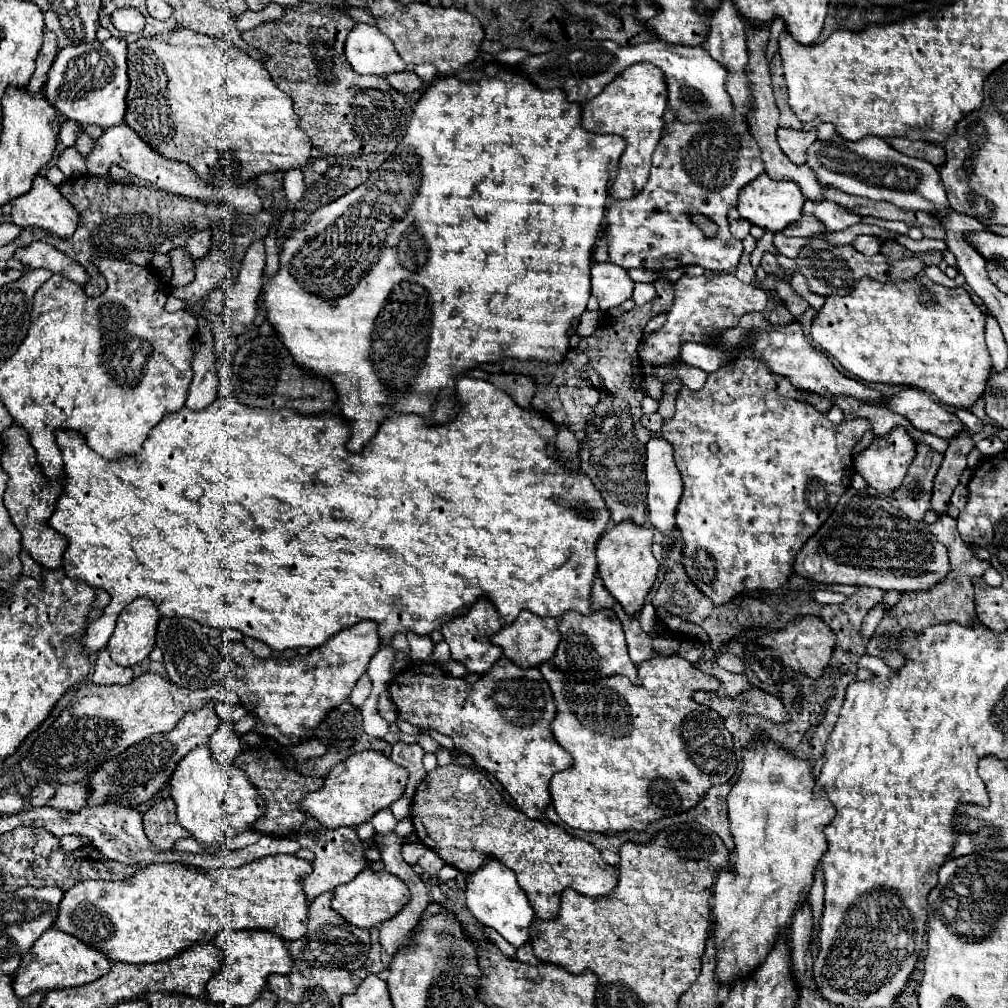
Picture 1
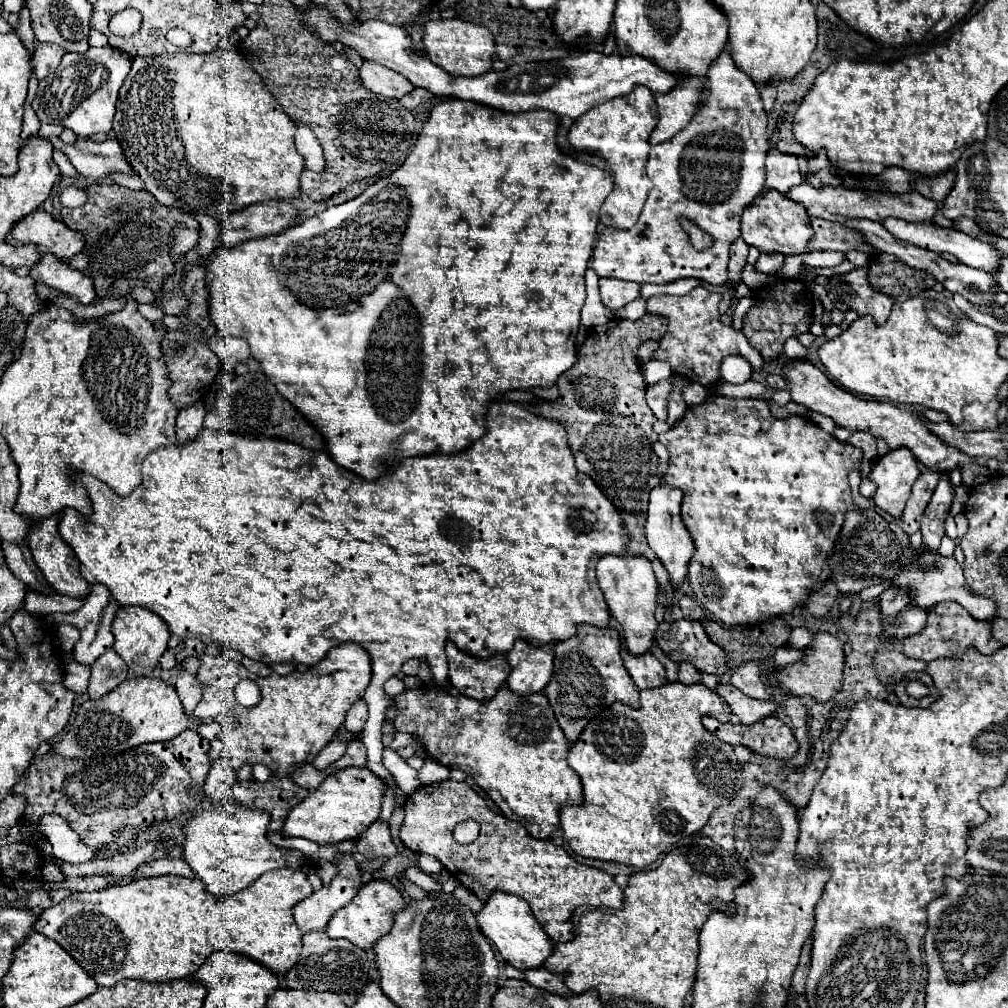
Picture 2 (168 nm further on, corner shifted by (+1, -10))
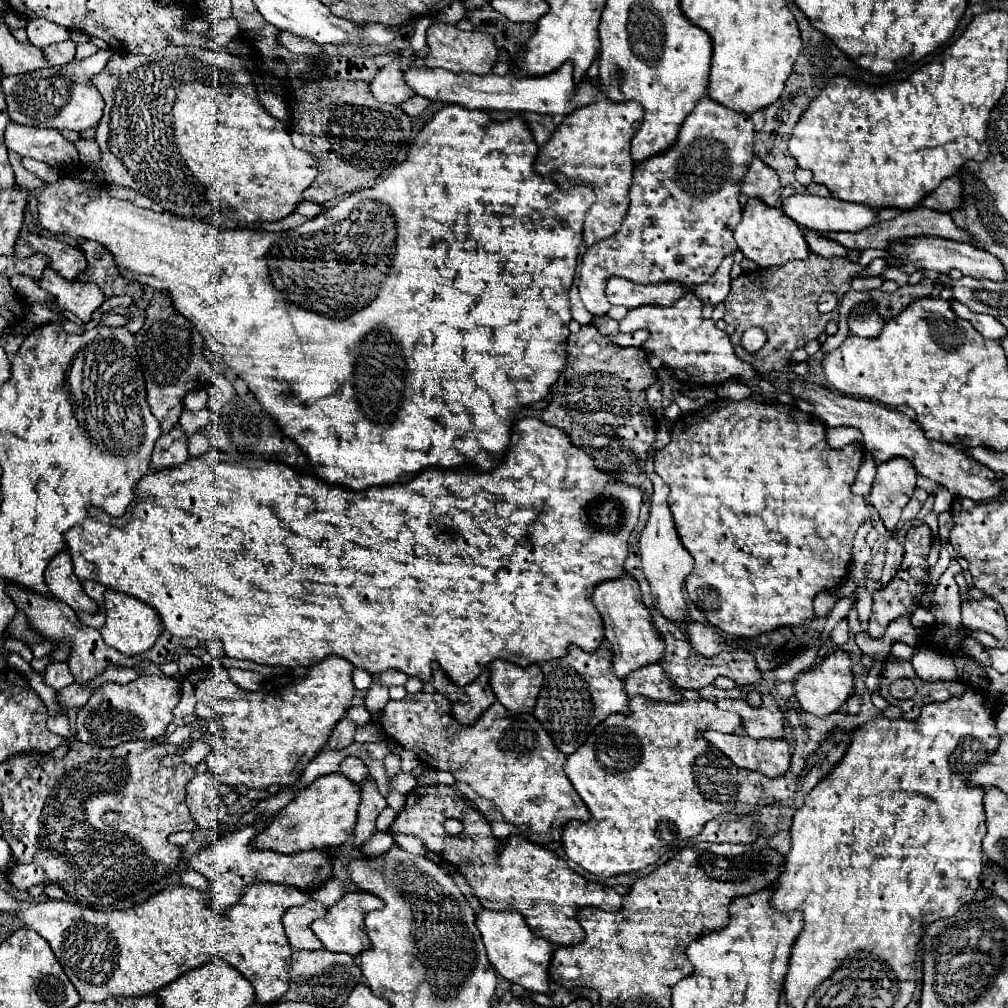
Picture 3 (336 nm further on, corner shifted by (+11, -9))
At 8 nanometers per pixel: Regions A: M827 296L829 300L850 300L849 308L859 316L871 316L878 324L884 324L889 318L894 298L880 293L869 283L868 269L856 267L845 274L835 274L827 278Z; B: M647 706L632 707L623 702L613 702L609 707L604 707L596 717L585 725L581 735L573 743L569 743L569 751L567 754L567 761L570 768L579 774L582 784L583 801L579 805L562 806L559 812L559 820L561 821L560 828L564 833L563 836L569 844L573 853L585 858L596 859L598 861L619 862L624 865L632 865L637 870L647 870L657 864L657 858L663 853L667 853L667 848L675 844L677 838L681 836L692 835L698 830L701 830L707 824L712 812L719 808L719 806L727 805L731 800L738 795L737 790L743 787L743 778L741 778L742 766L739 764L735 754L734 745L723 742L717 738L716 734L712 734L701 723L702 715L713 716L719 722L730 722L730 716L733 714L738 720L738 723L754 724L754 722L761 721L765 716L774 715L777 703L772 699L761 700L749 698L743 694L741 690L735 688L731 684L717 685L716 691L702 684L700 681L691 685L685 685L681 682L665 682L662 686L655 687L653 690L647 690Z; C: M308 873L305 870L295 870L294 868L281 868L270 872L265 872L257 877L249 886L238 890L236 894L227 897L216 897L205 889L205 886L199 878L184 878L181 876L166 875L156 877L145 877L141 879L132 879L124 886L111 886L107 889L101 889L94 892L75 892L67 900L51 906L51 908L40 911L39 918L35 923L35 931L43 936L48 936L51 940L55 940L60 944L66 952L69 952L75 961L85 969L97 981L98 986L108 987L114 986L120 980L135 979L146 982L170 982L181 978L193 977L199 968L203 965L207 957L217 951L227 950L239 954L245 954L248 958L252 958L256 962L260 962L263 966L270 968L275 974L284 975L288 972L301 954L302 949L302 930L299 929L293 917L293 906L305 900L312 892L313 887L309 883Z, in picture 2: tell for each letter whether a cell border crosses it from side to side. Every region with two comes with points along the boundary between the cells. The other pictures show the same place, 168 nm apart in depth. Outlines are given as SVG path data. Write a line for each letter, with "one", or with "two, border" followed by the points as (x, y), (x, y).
A: one
B: two, border (716, 691), (725, 702), (732, 713)
C: one

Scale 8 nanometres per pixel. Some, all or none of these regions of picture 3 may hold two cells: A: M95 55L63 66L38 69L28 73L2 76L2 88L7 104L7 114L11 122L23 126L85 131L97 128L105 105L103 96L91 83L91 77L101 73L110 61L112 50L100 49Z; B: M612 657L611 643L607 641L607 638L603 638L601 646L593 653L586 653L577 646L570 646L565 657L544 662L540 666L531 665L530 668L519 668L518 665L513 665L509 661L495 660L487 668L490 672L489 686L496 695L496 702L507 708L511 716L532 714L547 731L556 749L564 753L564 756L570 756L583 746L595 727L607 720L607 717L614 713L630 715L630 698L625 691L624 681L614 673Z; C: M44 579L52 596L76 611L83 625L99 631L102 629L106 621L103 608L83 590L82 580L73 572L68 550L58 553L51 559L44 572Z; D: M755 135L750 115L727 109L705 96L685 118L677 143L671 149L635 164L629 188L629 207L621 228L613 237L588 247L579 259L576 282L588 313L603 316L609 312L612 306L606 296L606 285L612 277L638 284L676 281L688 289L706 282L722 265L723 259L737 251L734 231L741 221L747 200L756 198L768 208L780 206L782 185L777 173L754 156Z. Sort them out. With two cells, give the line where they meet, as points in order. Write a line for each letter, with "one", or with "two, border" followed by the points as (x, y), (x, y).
A: one
B: two, border (540, 666), (543, 679), (538, 697), (531, 711), (532, 713)
C: two, border (102, 611), (94, 613), (80, 610), (76, 612)
D: two, border (754, 156), (747, 165), (746, 171), (739, 182), (738, 203), (742, 208)

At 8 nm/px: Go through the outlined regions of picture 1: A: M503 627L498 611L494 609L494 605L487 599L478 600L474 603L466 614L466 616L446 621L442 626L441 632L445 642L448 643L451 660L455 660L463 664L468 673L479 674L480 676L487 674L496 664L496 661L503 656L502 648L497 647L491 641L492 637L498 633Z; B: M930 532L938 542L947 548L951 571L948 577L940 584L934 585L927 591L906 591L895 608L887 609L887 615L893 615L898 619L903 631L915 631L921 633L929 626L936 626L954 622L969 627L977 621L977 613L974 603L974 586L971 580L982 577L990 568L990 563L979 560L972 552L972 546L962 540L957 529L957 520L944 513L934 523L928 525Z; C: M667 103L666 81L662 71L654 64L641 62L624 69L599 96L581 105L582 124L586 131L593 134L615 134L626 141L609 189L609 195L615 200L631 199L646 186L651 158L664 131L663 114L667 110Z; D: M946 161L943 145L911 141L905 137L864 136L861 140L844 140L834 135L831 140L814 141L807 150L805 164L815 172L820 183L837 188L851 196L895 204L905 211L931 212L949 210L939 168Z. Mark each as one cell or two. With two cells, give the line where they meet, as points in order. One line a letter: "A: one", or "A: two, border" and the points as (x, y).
A: one
B: one
C: one
D: two, border (887, 139), (898, 151), (912, 157), (925, 159), (938, 169)

